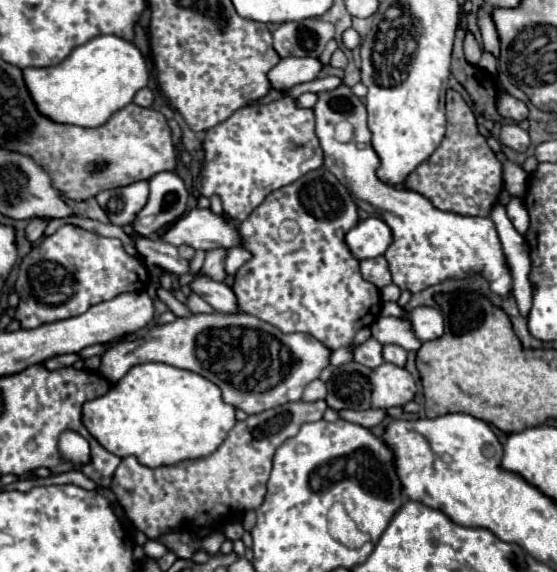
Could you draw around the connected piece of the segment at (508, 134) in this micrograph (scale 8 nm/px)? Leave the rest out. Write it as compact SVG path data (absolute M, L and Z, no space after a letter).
M505 123L501 125L499 139L505 147L511 147L515 151L525 151L529 147L529 133L523 131L517 123Z

